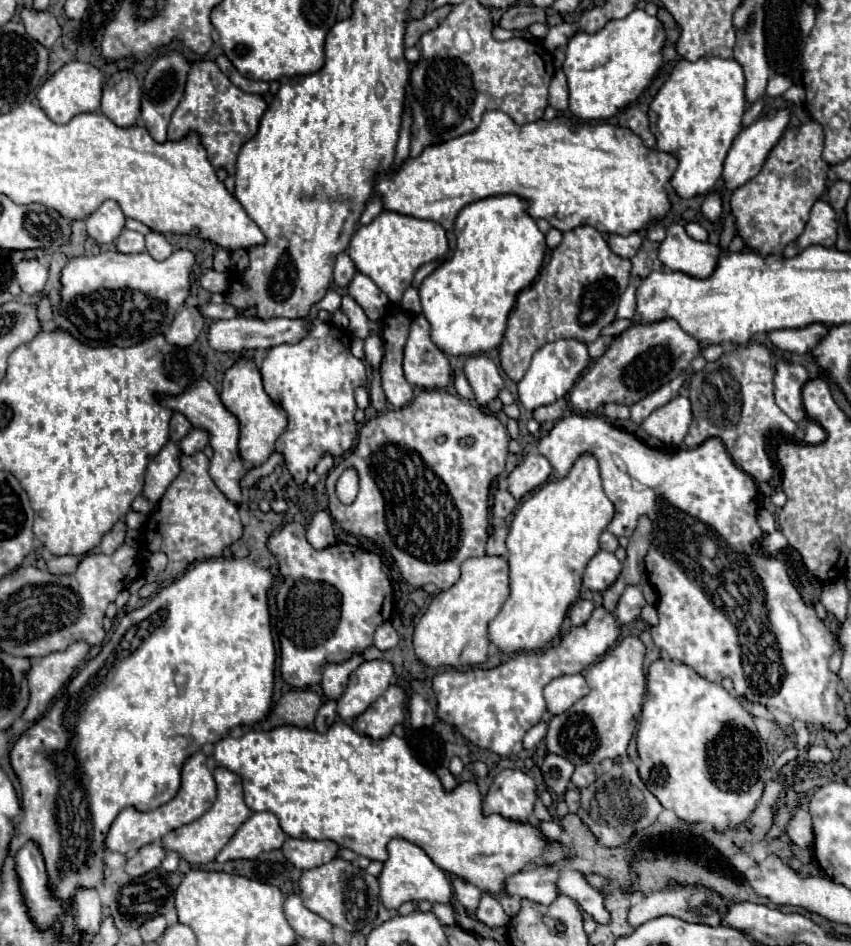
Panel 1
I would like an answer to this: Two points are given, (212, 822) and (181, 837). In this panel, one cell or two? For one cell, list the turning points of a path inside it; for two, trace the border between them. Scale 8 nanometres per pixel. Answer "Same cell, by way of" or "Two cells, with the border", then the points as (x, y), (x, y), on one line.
Same cell, by way of (193, 842)

